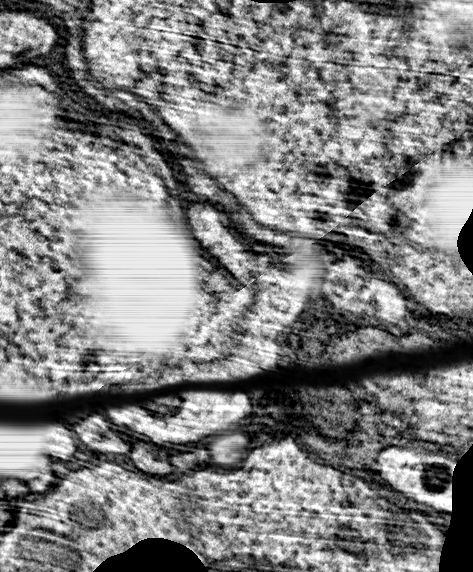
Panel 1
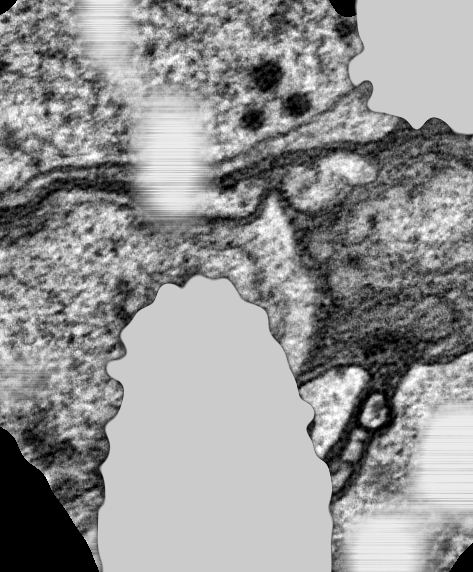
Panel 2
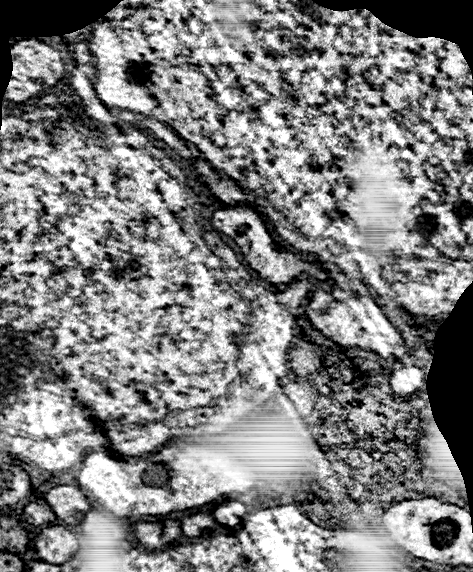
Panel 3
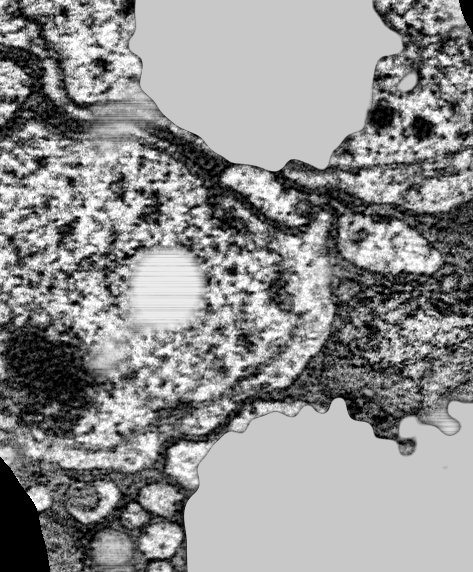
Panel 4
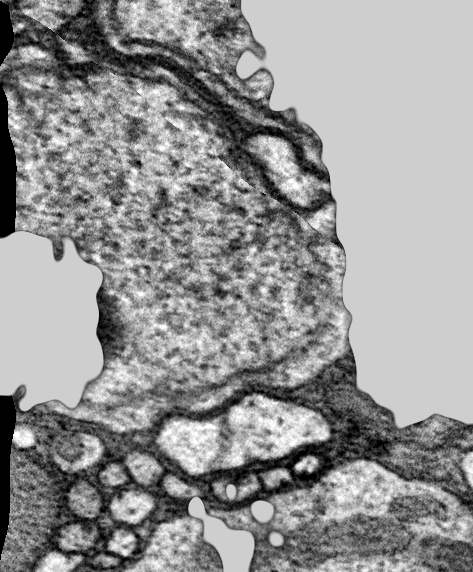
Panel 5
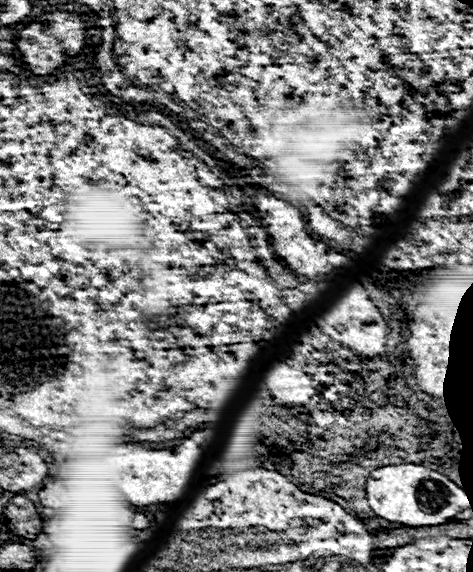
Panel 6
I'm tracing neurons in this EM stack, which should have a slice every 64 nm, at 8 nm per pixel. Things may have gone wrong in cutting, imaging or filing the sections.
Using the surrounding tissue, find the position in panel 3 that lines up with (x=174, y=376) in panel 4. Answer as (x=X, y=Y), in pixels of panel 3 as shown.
(x=117, y=391)

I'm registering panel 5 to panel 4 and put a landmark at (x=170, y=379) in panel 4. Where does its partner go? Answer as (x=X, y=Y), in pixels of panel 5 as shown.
(x=181, y=351)

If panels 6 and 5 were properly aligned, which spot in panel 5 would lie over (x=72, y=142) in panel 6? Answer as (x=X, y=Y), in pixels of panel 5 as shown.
(x=118, y=127)

